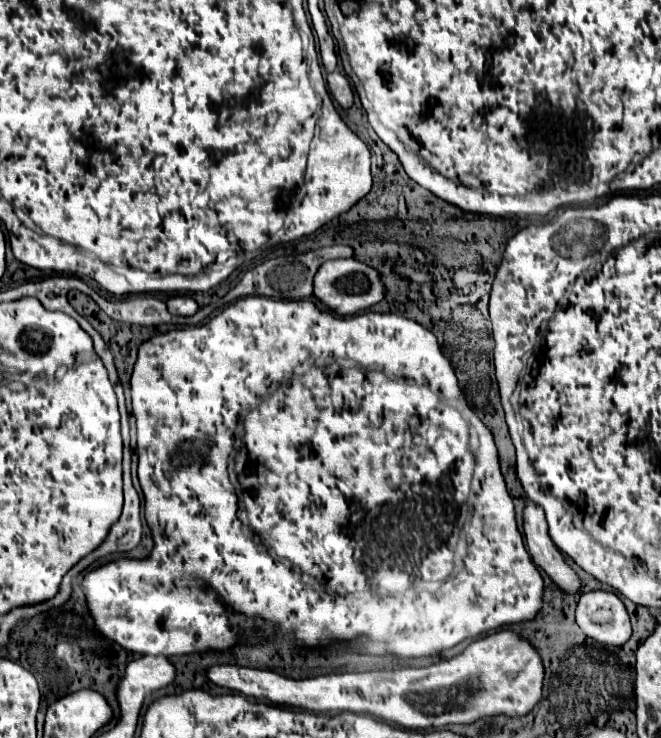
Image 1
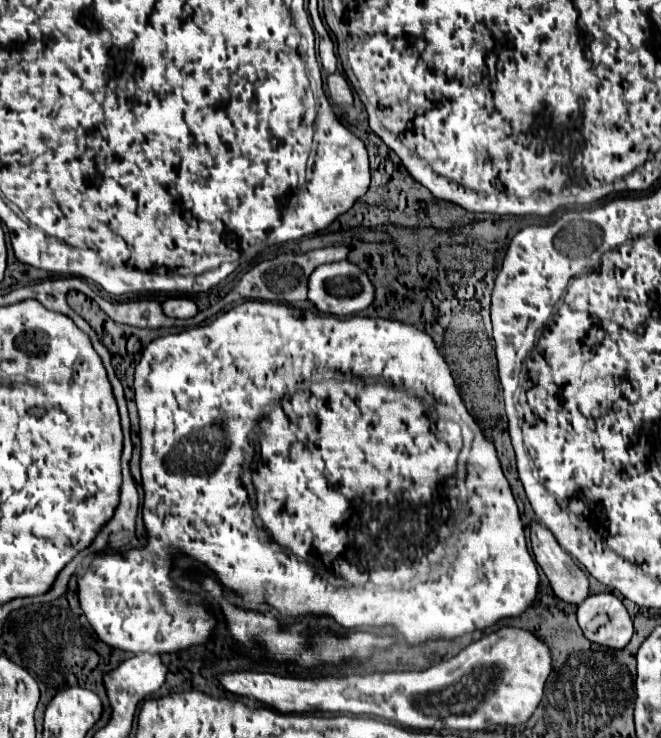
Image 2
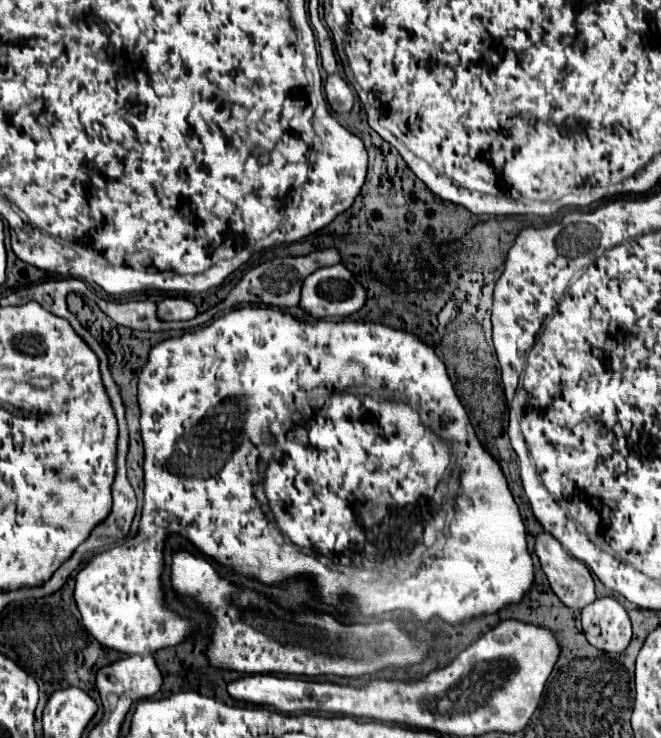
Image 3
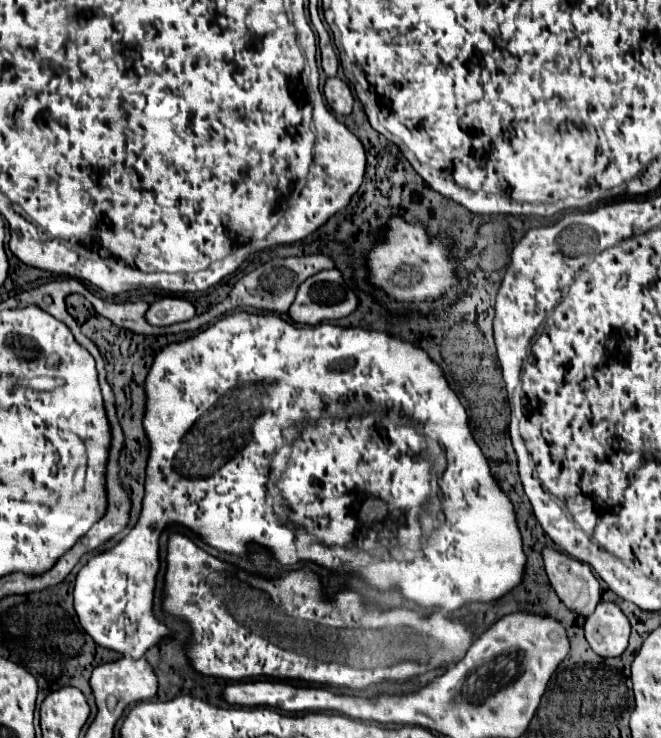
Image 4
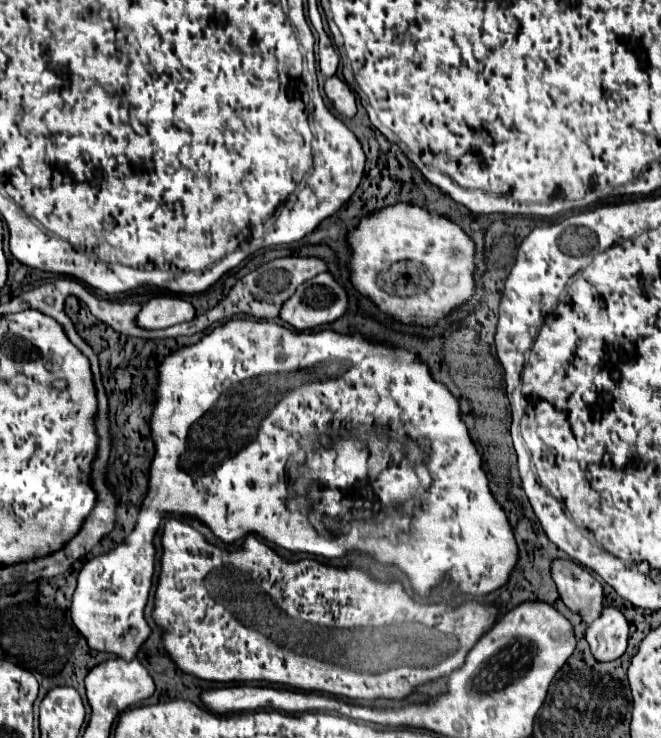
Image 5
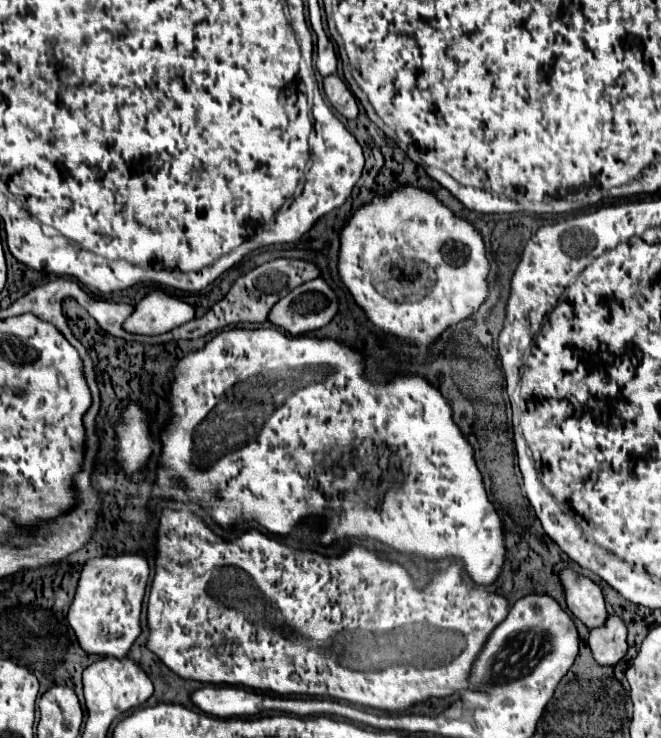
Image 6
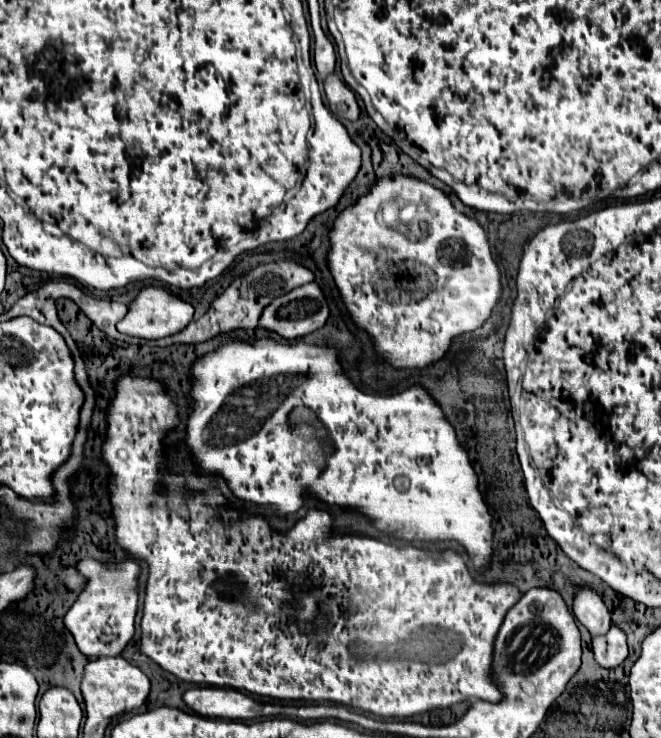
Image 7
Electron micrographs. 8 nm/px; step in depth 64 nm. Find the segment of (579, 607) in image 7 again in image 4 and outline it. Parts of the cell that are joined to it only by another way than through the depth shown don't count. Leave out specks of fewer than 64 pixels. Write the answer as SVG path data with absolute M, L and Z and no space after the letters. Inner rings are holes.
M544 548L542 556L550 584L566 608L578 616L590 616L600 604L600 584L590 566L554 548Z

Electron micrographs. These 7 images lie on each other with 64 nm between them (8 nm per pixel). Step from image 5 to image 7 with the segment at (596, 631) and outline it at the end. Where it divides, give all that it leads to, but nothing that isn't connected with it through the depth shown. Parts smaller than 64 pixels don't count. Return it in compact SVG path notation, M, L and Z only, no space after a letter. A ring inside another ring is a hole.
M612 626L608 634L604 636L594 636L592 638L592 648L596 662L602 668L618 668L626 658L628 658L628 646L626 646L626 636L620 628Z

